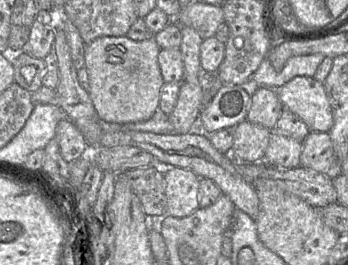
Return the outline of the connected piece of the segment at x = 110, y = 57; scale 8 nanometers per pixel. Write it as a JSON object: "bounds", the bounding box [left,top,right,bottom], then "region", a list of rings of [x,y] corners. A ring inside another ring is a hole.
{"bounds":[85,36,165,124],"region":[[[127,36],[100,37],[85,46],[89,96],[99,119],[126,124],[147,121],[155,114],[165,83],[158,63],[160,50],[154,38],[134,41]]]}

